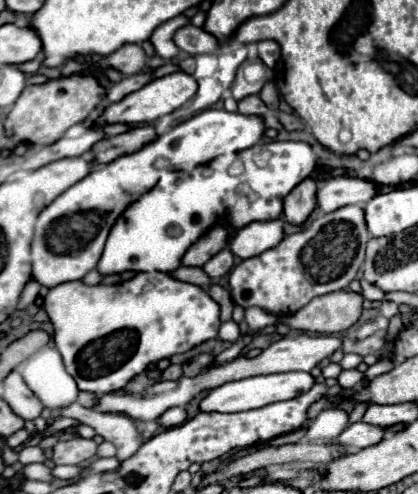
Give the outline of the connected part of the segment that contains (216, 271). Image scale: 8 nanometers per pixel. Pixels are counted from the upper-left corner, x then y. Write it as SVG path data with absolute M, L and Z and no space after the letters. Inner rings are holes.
M226 248L226 250L218 252L212 260L208 260L202 268L204 268L204 272L206 272L210 278L220 278L220 276L228 274L228 272L232 270L232 266L234 266L234 256L232 256L232 252Z

